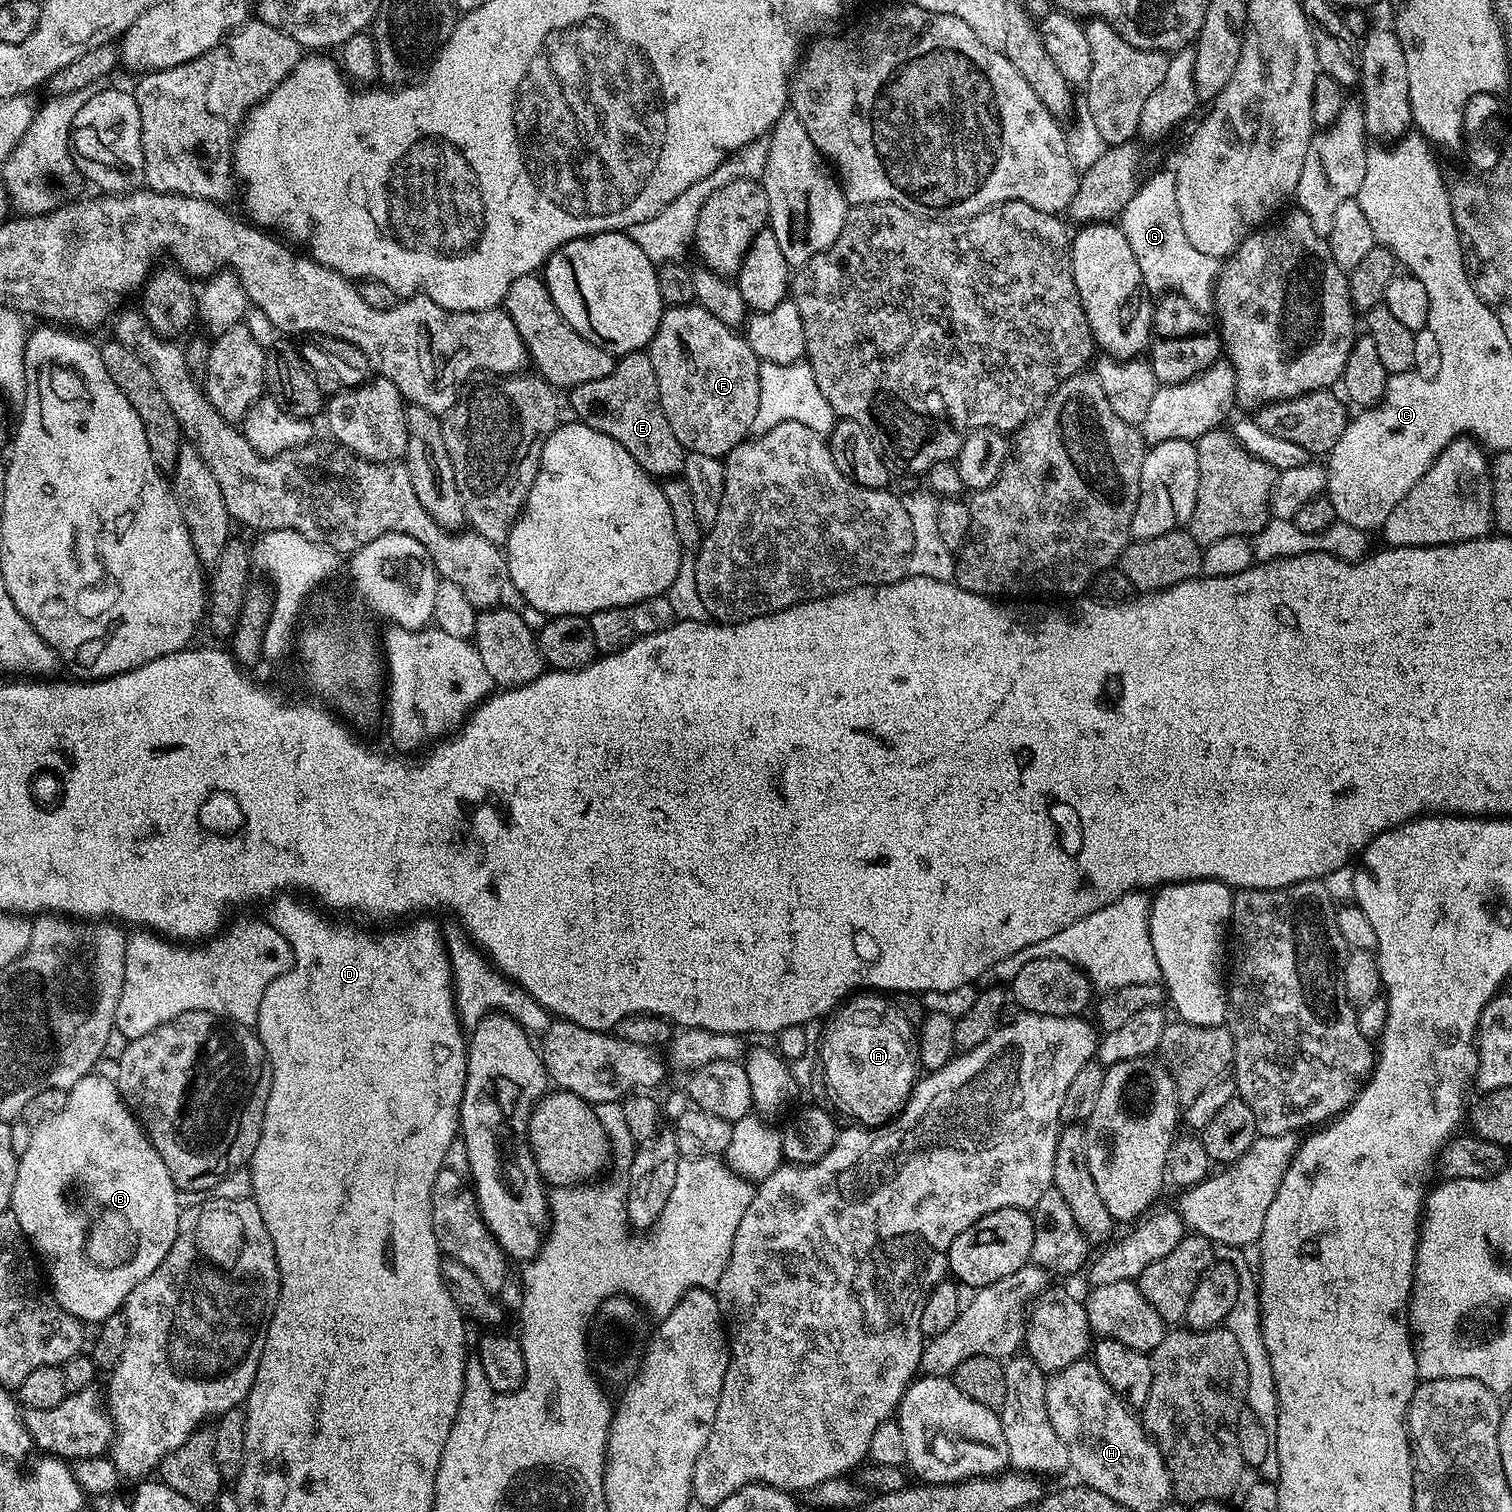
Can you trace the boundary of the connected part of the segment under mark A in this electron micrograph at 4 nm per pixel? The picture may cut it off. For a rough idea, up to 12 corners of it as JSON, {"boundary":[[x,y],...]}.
{"boundary":[[884,994],[827,1017],[818,1072],[860,1126],[899,1116],[918,1036]]}

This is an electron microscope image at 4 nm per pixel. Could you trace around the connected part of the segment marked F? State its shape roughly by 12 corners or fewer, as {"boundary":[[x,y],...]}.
{"boundary":[[699,304],[665,307],[646,351],[686,450],[749,439],[760,364]]}

